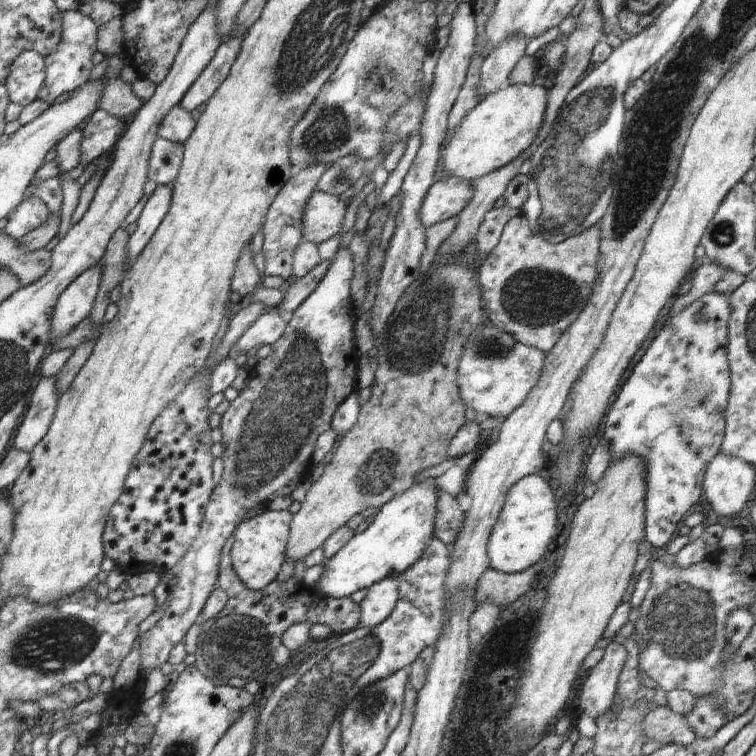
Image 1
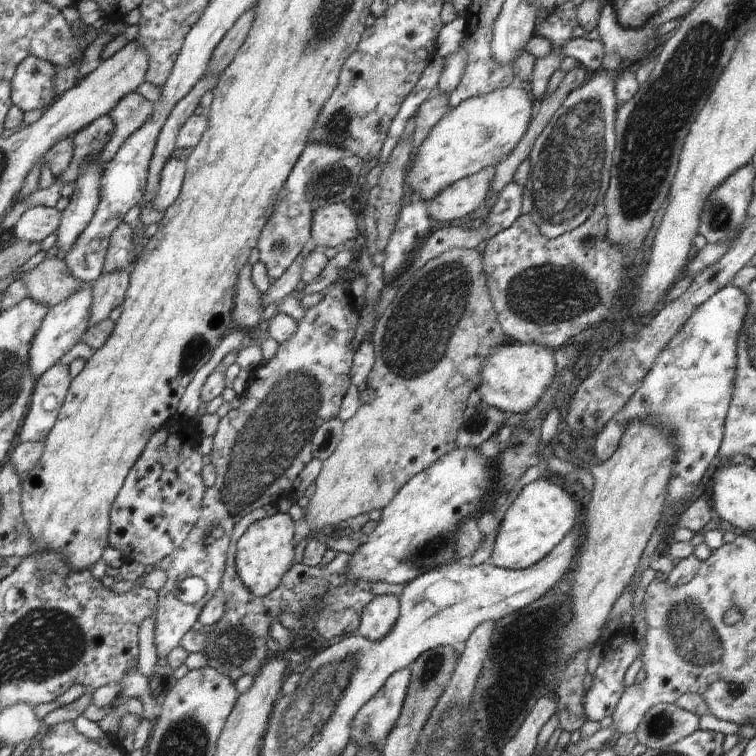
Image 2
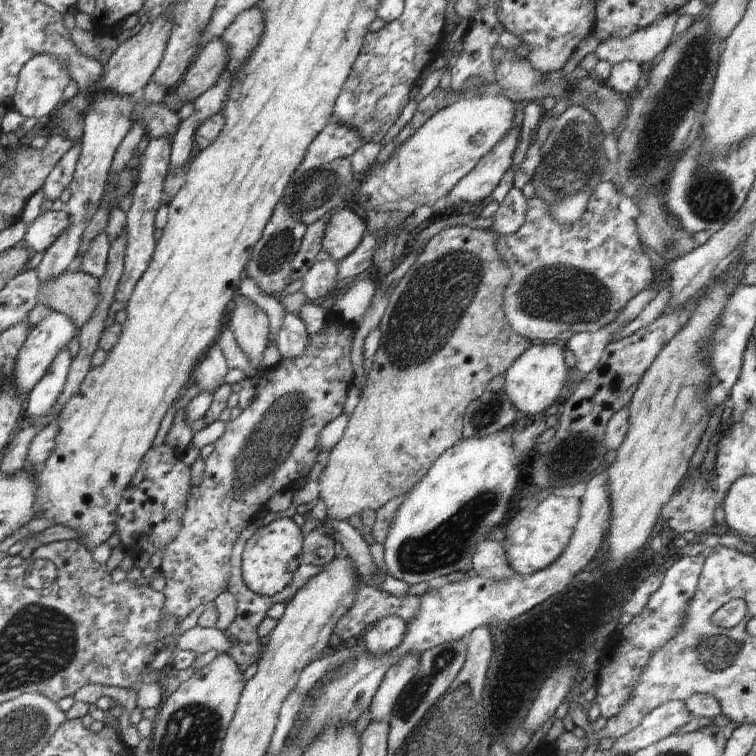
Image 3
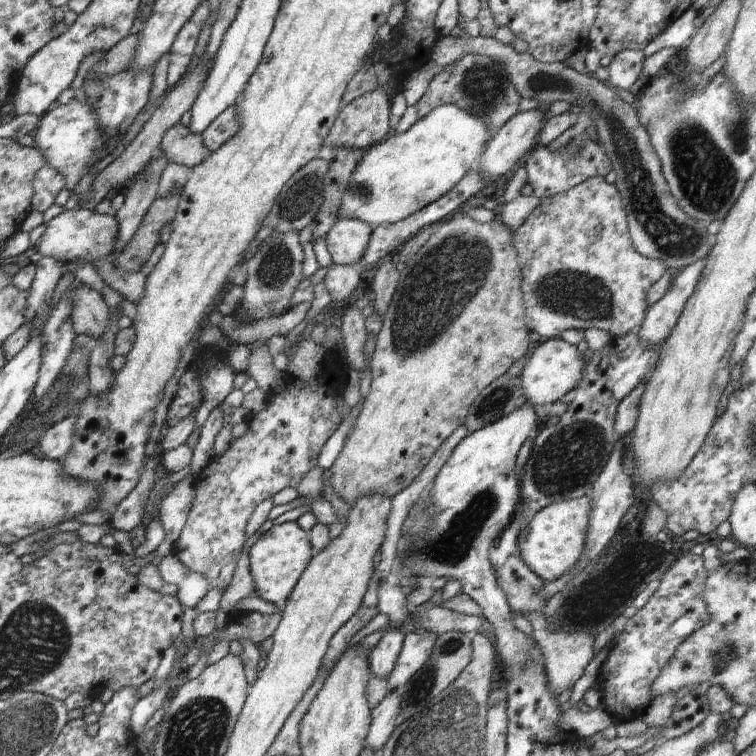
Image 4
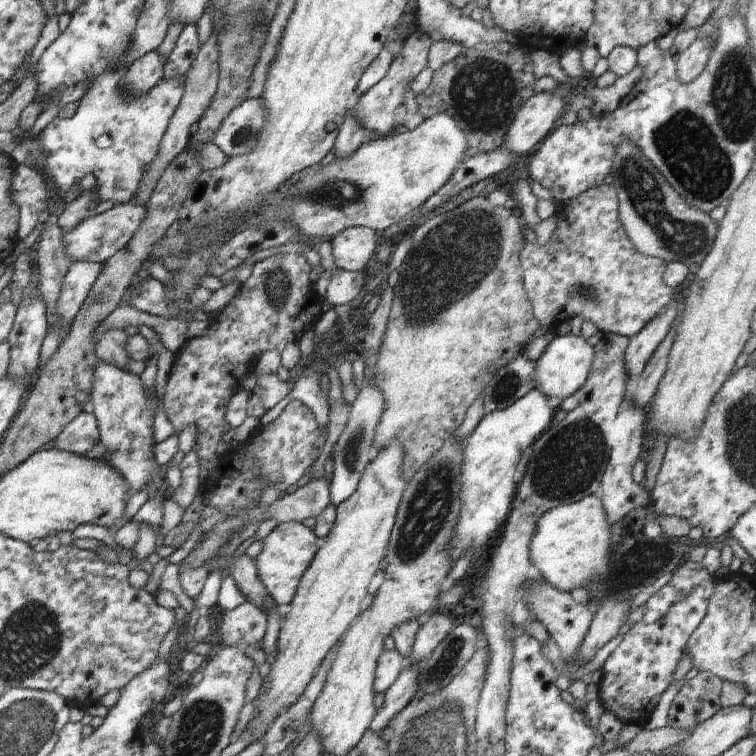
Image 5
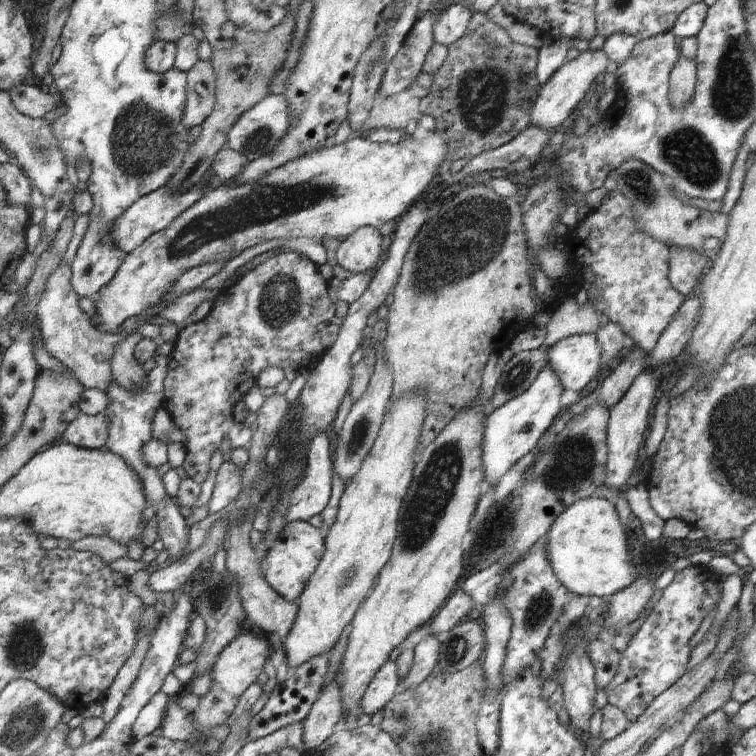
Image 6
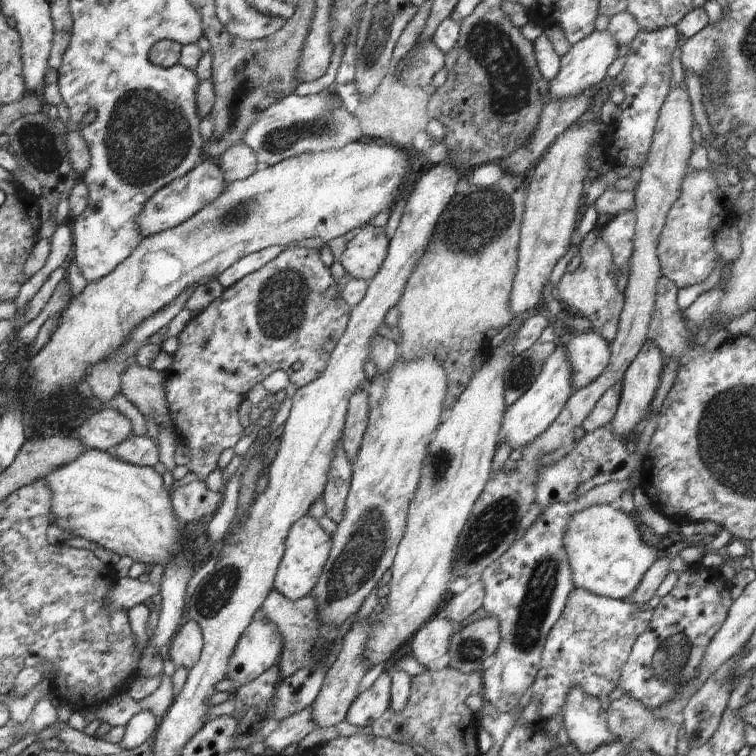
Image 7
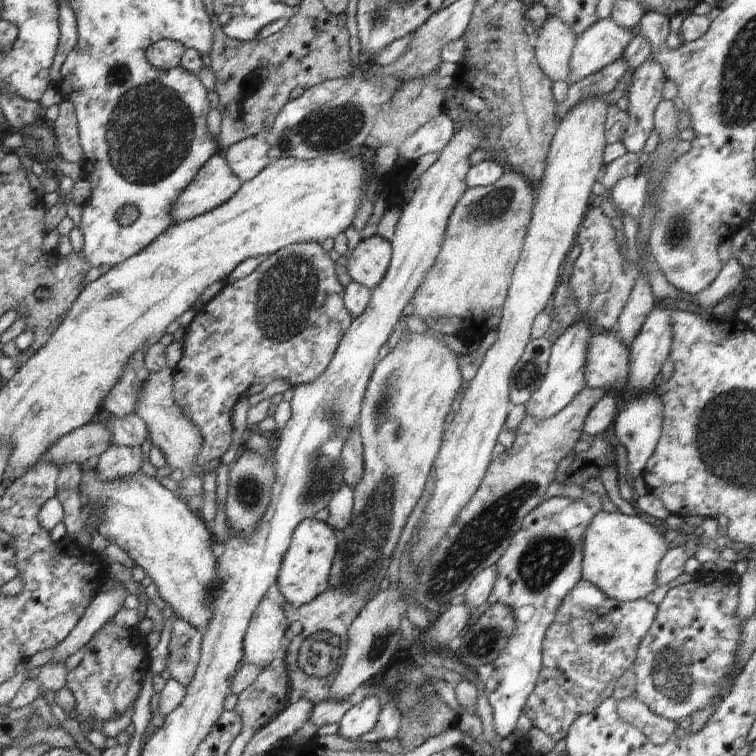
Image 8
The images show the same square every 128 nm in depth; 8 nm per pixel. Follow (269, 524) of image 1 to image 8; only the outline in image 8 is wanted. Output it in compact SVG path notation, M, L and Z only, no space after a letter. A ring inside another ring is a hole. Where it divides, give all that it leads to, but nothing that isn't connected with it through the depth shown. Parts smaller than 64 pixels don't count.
M316 518L304 520L294 530L292 542L285 552L276 580L282 598L290 602L294 608L300 608L326 591L329 588L328 578L334 564L337 545L338 540L334 530L325 521Z

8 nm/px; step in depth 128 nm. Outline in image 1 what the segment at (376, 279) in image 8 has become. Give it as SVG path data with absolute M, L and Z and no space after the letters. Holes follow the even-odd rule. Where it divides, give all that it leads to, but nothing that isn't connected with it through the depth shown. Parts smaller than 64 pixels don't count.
M316 188L303 209L303 240L317 246L336 236L344 221L347 205L345 198L338 198Z

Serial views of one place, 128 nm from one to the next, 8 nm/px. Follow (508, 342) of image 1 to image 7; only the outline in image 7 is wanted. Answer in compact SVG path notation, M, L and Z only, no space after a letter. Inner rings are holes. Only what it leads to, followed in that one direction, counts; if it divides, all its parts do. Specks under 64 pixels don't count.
M593 330L588 333L573 333L564 345L574 391L588 386L604 372L610 360L610 343Z

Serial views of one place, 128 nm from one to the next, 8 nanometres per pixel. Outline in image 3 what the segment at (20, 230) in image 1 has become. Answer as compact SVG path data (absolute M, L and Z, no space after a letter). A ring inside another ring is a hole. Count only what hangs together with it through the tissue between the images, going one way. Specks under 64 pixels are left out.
M66 210L41 212L26 227L23 244L29 245L31 253L46 252L70 226L70 214Z

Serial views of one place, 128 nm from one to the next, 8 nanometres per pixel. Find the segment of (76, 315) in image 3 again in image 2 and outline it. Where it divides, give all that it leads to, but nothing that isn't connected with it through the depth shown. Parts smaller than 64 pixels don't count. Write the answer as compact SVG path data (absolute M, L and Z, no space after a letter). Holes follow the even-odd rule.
M59 257L45 259L34 270L19 275L28 295L49 308L69 298L81 286Z

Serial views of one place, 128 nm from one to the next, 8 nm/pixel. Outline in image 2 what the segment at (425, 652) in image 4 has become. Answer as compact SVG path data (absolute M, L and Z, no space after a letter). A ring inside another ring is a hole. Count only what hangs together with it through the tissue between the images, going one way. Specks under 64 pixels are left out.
M408 667L392 674L386 684L384 684L384 687L365 706L362 706L357 711L350 726L349 739L356 744L358 750L366 749L371 745L381 750L384 740L397 726L411 681L411 673Z

